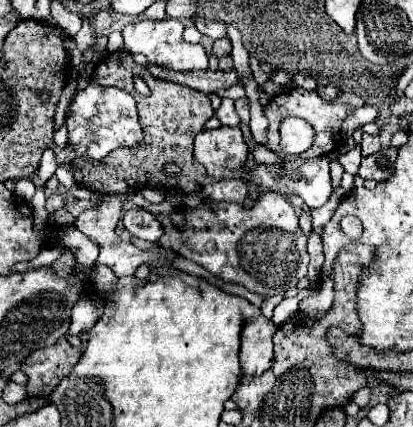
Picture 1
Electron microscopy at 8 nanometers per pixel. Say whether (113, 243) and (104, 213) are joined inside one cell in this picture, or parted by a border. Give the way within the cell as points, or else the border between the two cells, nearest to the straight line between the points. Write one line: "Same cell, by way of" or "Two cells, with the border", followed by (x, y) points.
Same cell, by way of (106, 228)

